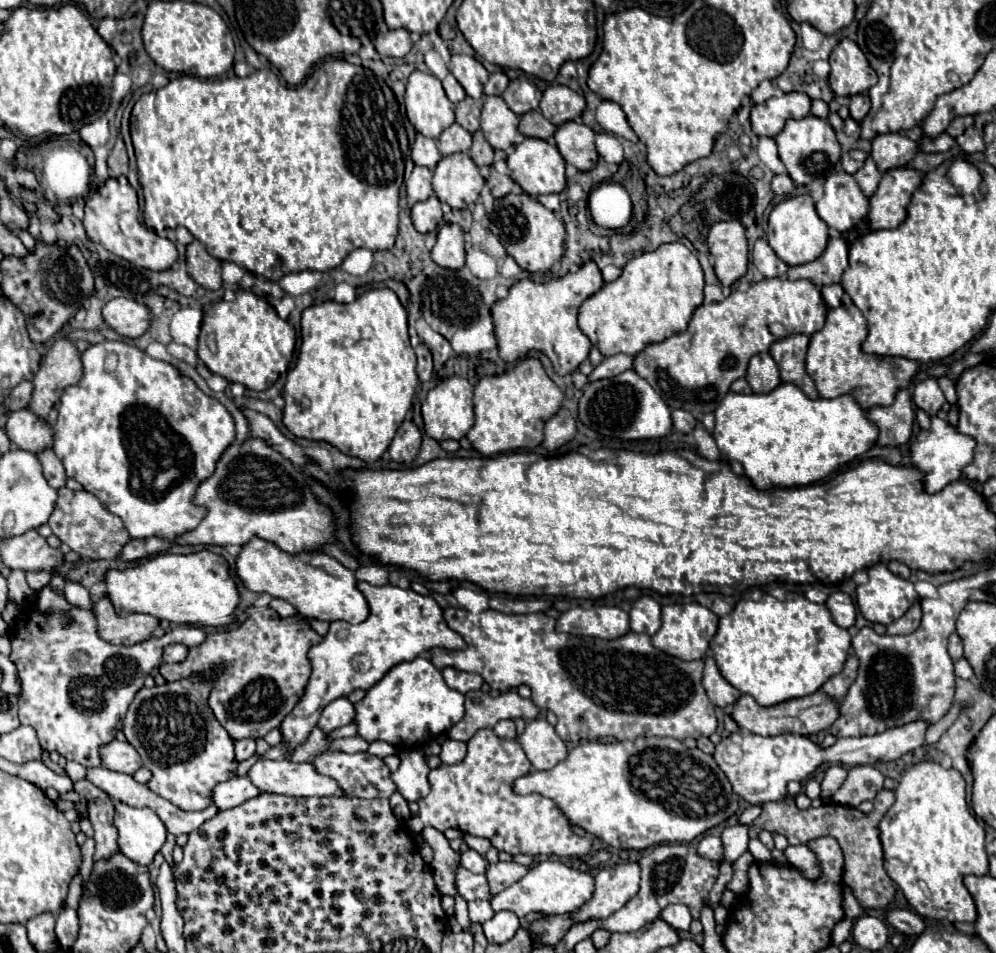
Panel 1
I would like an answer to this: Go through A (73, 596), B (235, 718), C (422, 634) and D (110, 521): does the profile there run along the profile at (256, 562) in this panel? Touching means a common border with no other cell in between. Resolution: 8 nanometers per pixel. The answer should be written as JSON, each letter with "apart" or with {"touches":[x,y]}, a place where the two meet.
{"A":"apart","B":{"touches":[302,615]},"C":{"touches":[368,606]},"D":"apart"}

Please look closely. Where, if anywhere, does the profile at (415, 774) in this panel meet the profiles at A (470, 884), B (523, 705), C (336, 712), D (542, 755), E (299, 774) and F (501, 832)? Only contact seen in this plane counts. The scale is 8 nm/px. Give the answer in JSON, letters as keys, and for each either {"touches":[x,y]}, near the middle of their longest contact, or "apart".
{"A":"apart","B":"apart","C":"apart","D":"apart","E":"apart","F":{"touches":[429,786]}}

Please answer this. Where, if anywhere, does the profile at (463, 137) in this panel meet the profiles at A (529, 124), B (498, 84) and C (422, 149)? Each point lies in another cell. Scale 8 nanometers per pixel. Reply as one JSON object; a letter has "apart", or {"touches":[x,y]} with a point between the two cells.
{"A":"apart","B":"apart","C":{"touches":[437,148]}}

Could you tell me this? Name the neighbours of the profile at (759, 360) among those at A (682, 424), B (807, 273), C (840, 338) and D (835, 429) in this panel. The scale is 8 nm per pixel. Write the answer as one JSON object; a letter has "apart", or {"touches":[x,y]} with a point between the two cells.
{"A":"apart","B":"apart","C":"apart","D":{"touches":[768,391]}}

